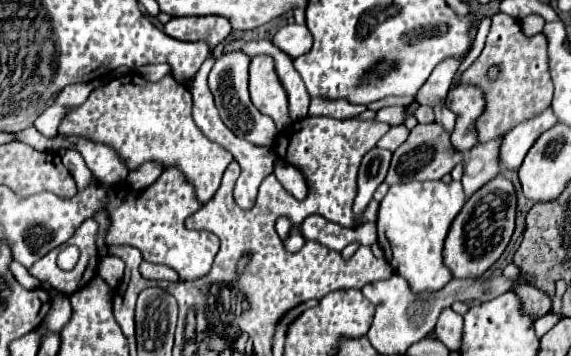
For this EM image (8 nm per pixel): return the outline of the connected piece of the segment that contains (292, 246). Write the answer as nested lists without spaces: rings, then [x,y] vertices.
[[[291,227],[289,237],[287,237],[283,243],[285,243],[285,249],[287,249],[287,251],[291,251],[291,253],[299,251],[299,249],[305,245],[305,239],[303,239],[303,235],[301,235],[301,229],[299,229],[299,227]]]

